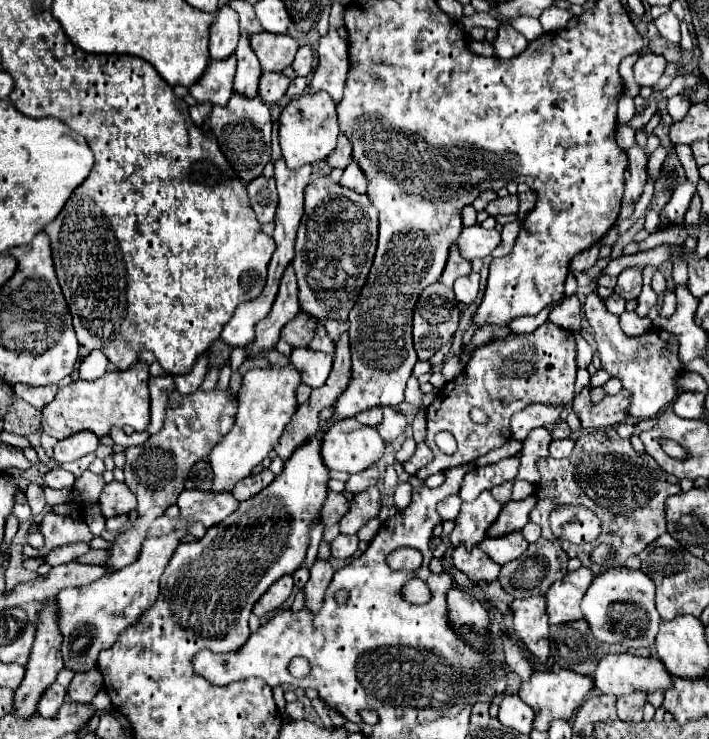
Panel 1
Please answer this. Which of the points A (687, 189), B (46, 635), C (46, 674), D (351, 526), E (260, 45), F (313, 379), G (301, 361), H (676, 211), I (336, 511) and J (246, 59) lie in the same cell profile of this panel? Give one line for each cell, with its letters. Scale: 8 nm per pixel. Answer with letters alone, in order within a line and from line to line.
A H
B C
D
E
F G
I
J

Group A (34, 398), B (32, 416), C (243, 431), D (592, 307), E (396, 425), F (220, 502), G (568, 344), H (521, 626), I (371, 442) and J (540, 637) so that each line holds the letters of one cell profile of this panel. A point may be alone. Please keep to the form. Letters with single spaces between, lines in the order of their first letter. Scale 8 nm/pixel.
A
B
C
D
E
F
G
H J
I

